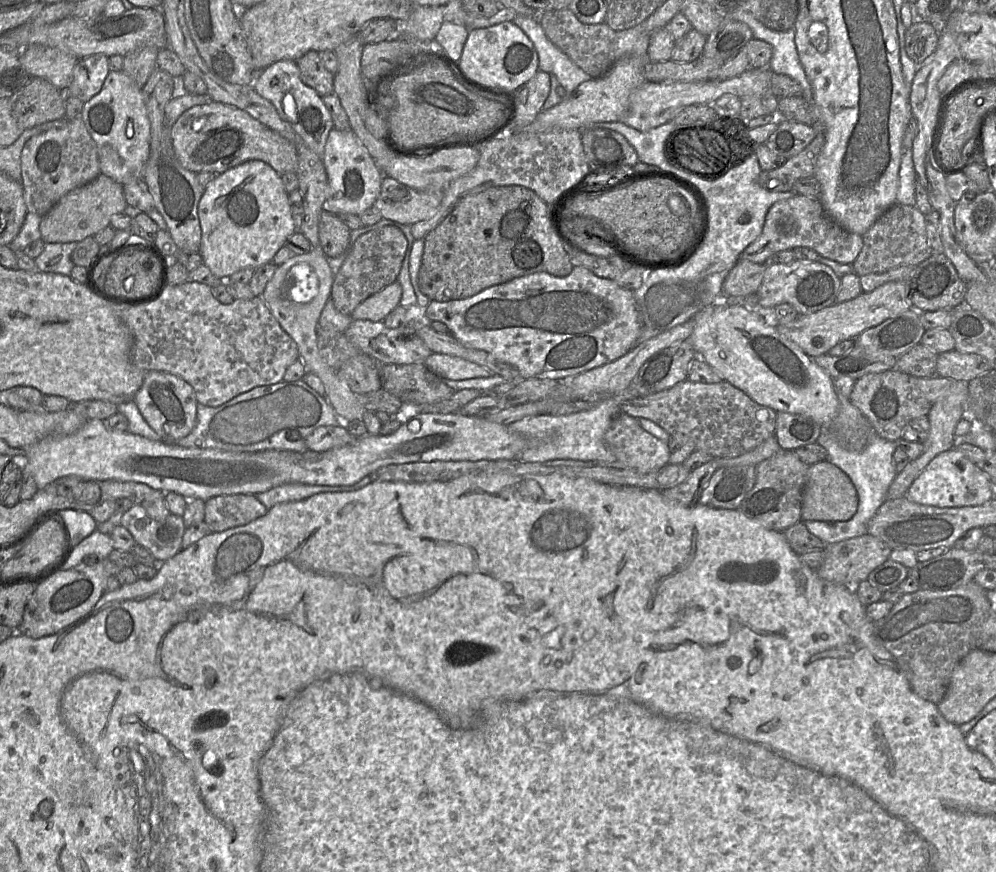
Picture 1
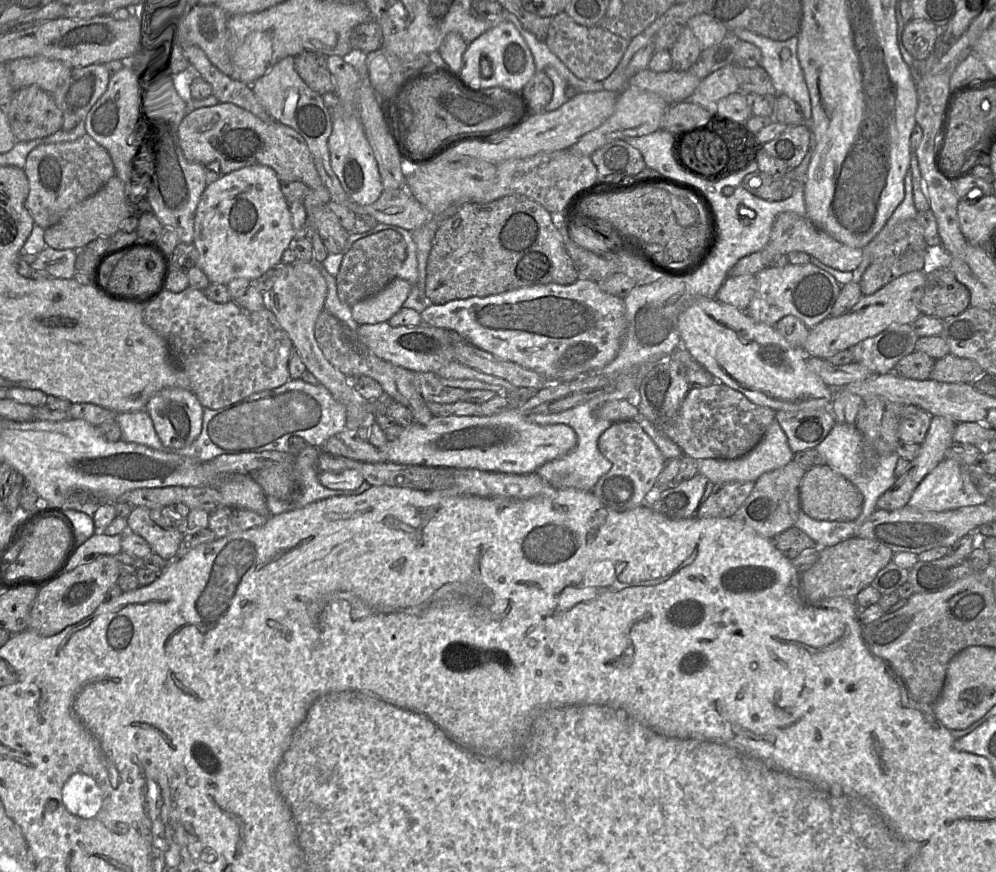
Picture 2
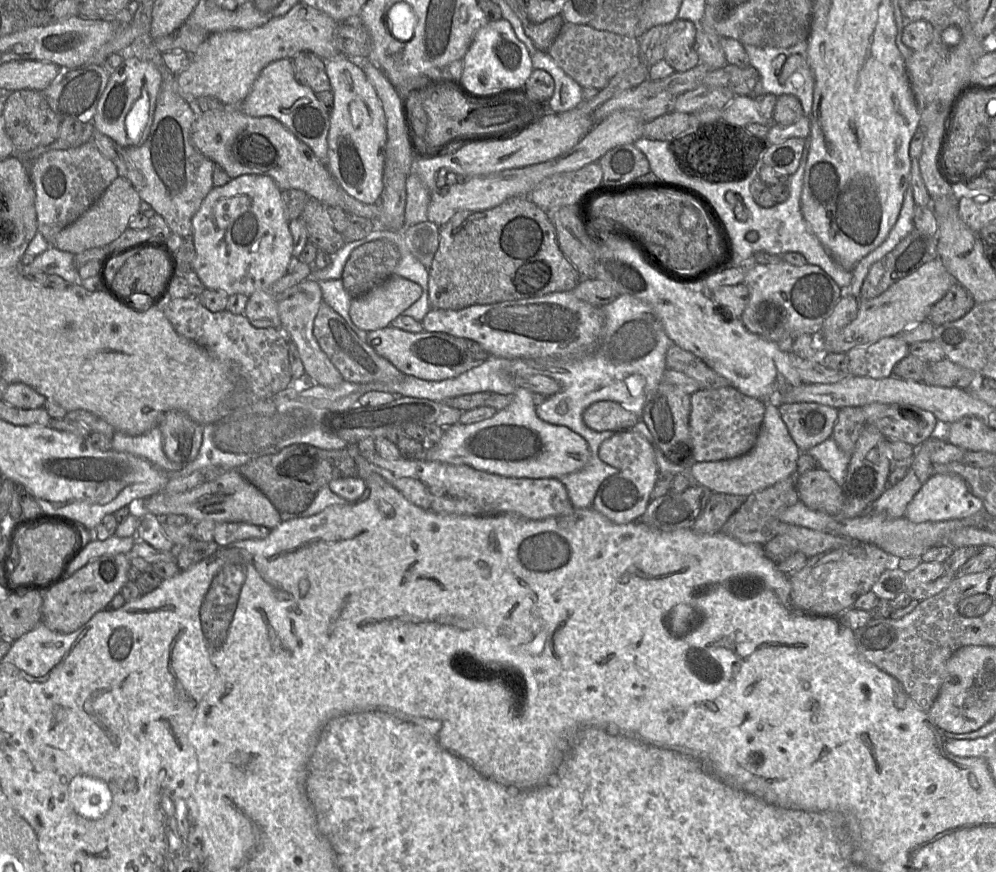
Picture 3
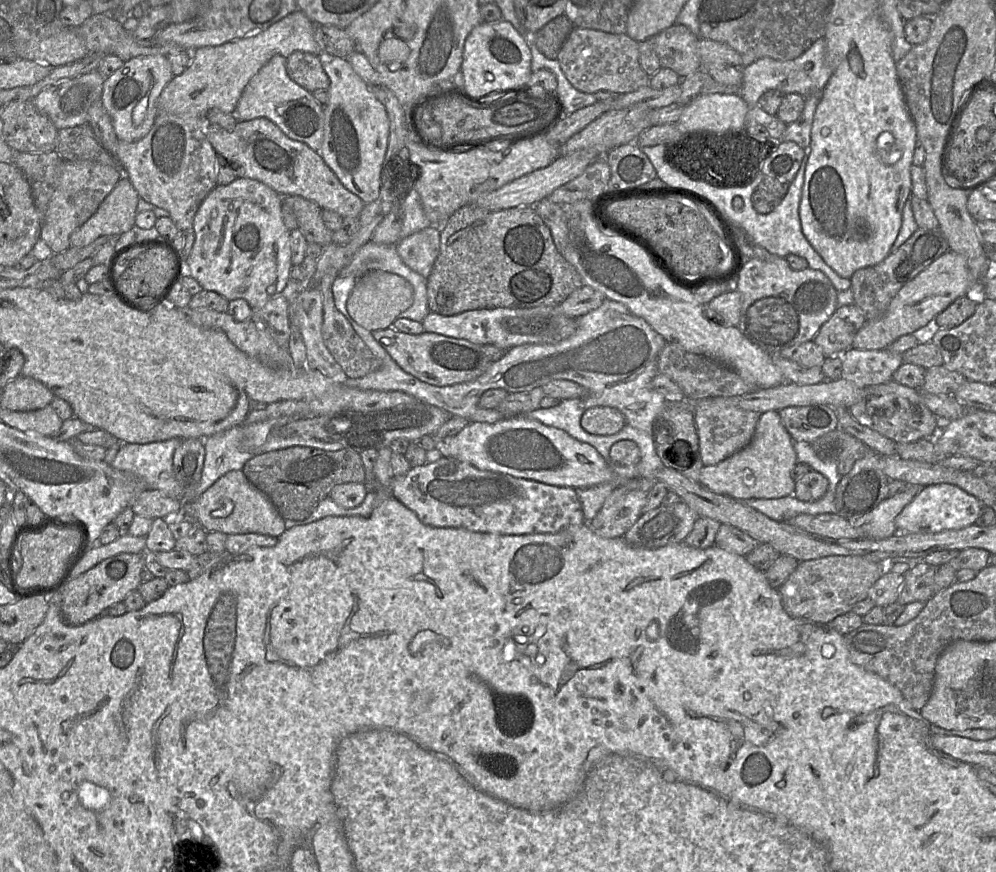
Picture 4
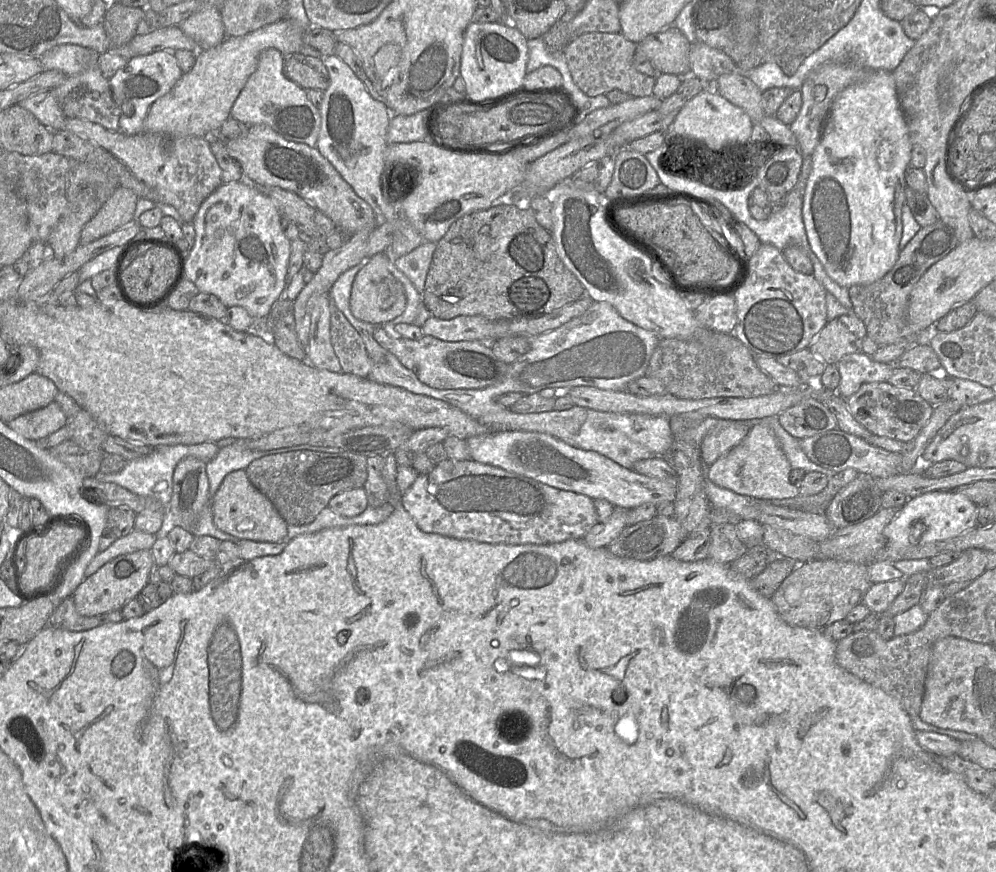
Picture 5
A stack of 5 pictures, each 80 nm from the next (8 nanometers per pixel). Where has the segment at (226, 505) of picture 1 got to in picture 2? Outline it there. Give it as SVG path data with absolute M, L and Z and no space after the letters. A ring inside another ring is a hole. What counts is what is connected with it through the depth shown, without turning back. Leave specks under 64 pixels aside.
M224 507L209 514L209 529L217 538L265 525L267 517L253 511Z

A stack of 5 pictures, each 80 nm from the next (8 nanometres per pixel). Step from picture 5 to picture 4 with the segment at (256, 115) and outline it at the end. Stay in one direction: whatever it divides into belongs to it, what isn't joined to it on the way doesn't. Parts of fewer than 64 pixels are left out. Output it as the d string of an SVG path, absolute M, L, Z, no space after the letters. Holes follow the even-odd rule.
M274 55L244 88L237 107L232 112L238 121L267 118L289 138L320 151L324 137L324 111L312 93L294 82L287 73L286 58Z

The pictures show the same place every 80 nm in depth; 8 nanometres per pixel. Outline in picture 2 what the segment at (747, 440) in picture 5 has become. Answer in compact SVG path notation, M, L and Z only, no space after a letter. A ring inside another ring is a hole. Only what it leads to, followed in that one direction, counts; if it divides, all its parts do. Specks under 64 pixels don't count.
M774 419L760 442L747 454L734 459L698 459L698 473L706 476L713 484L728 482L755 482L762 474L781 468L792 461L794 453L789 447L787 436Z

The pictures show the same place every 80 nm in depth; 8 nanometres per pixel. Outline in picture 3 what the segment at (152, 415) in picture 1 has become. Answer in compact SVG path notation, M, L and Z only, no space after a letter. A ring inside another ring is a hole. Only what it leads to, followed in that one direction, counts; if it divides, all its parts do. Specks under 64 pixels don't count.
M172 410L161 419L158 428L162 434L162 447L169 460L175 463L190 463L199 453L203 426L187 414Z

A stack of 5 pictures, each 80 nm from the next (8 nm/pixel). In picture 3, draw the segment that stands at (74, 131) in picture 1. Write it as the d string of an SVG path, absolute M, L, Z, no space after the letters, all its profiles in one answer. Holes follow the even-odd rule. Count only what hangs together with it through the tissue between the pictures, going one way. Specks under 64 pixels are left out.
M93 140L77 147L47 151L29 165L29 171L35 189L38 230L50 246L53 245L56 236L83 215L119 177L115 163L98 149Z

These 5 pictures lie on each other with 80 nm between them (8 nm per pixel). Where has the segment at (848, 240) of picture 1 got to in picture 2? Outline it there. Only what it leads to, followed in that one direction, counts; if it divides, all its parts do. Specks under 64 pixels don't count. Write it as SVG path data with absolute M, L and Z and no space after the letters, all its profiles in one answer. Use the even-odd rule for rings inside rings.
M782 212L774 220L768 243L759 251L741 258L730 270L730 276L756 275L779 254L801 251L840 271L853 272L861 263L863 248L847 246L816 227L806 216L794 212Z

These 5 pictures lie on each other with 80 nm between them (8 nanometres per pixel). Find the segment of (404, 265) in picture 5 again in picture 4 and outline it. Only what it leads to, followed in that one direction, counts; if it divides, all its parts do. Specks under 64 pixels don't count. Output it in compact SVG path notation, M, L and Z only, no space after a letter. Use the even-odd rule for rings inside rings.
M429 226L396 243L397 253L405 265L427 278L440 249L440 228Z

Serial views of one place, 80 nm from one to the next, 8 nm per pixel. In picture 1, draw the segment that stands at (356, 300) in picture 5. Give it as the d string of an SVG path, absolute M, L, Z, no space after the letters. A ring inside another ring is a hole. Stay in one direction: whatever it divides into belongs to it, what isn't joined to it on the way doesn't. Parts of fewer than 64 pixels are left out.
M395 281L361 302L353 311L352 320L383 321L400 305L402 286Z

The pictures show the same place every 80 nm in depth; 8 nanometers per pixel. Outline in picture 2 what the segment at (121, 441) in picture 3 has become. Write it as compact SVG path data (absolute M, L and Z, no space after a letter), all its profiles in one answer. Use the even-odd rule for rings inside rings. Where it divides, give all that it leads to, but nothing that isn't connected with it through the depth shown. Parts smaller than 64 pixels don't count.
M145 411L117 413L115 420L122 432L121 440L168 452L159 439L149 414Z

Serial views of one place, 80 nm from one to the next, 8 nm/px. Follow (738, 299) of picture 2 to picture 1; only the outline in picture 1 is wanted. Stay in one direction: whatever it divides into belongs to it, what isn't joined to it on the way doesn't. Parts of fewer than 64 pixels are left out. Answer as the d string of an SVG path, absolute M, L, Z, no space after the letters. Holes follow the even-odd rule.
M739 260L724 280L723 296L743 298L754 295L764 277L767 264Z

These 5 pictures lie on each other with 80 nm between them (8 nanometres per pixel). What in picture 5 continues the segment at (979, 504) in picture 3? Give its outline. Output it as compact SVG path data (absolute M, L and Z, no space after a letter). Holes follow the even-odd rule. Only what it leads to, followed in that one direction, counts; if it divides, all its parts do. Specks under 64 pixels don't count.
M954 490L934 491L907 500L895 518L885 527L890 547L910 547L939 542L959 536L977 527L977 505Z

